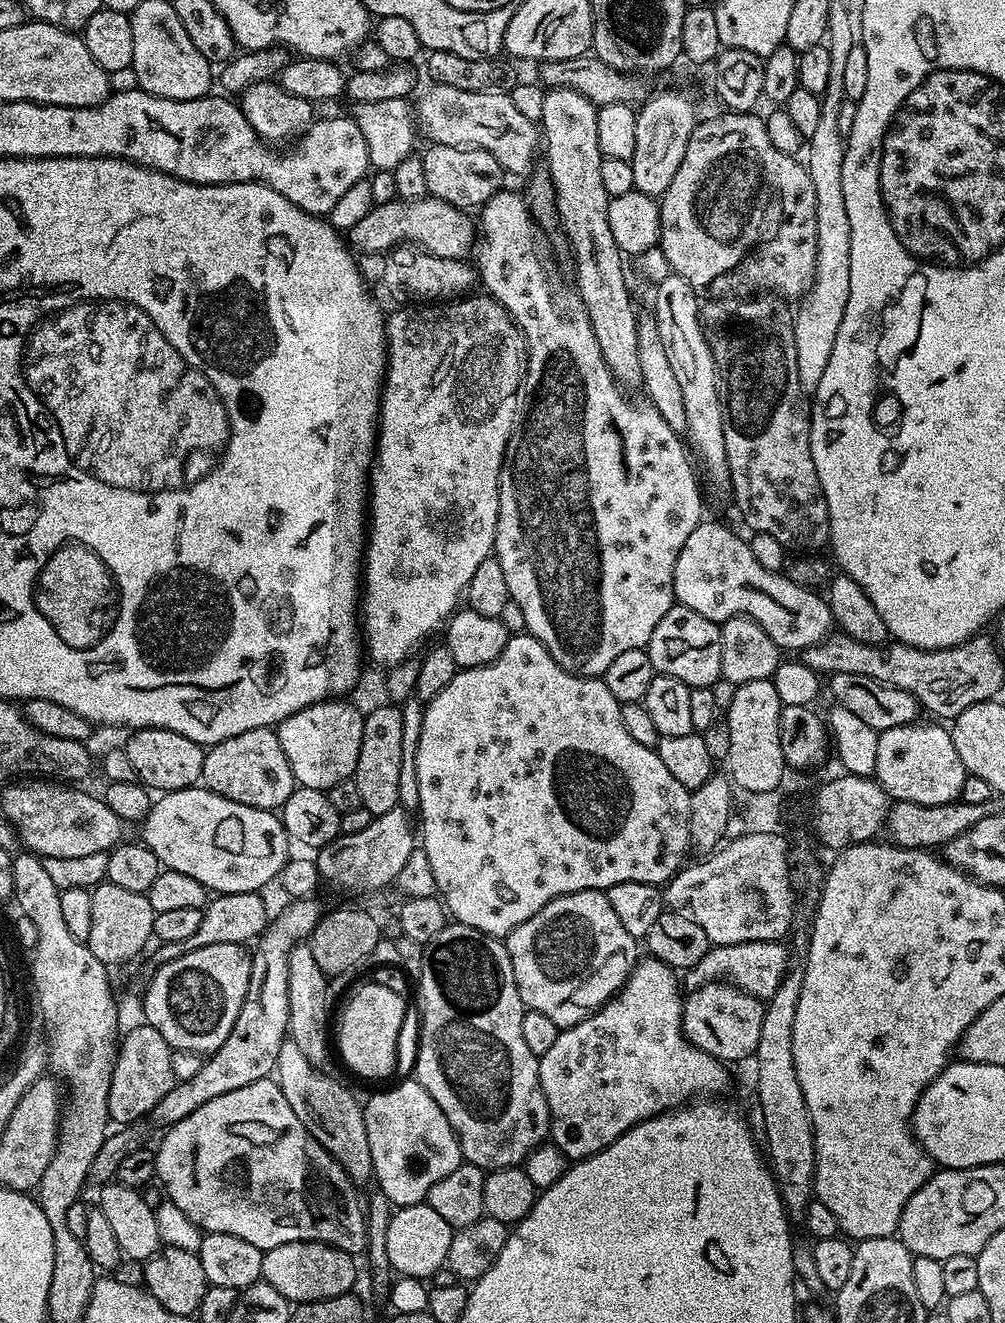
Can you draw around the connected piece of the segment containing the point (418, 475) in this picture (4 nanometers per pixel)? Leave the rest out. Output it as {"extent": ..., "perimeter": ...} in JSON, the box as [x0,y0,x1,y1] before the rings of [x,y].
{"extent":[358,294,528,670],"perimeter":[[[487,294],[480,296],[469,295],[467,298],[453,299],[451,302],[424,302],[419,306],[400,306],[393,316],[389,315],[386,320],[386,343],[388,346],[388,358],[386,361],[386,371],[384,374],[384,387],[380,394],[380,414],[378,417],[378,435],[376,437],[376,451],[374,453],[374,467],[370,472],[370,523],[366,528],[366,547],[362,557],[362,599],[358,604],[358,616],[362,621],[362,640],[366,645],[366,656],[376,664],[381,664],[384,670],[391,670],[397,664],[401,664],[413,655],[412,651],[435,630],[436,627],[443,625],[457,611],[462,597],[465,595],[470,578],[474,578],[474,570],[478,570],[478,565],[493,555],[496,546],[496,523],[498,522],[498,506],[500,505],[500,470],[504,467],[504,451],[508,445],[508,440],[512,436],[512,429],[518,423],[518,397],[522,392],[524,374],[528,371],[528,347],[524,341],[524,336],[520,333],[518,325],[512,321],[512,316],[506,311],[498,301],[492,299]]]}

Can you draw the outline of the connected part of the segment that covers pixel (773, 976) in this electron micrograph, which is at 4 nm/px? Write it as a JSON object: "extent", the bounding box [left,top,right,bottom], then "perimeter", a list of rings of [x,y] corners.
{"extent":[682,940,789,1002],"perimeter":[[[779,940],[738,942],[736,945],[715,945],[708,953],[682,976],[685,989],[695,990],[703,984],[724,982],[743,988],[751,996],[757,996],[765,1002],[778,990],[784,973],[789,971],[788,952]]]}

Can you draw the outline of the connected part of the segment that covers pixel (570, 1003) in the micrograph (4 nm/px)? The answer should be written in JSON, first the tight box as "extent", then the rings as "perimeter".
{"extent":[503,888,638,1030],"perimeter":[[[587,888],[555,896],[538,914],[526,918],[508,936],[503,937],[514,970],[516,985],[525,1009],[534,1008],[553,1019],[561,1030],[585,1020],[588,1015],[611,1000],[623,988],[628,976],[638,963],[638,940],[622,926],[603,891]]]}

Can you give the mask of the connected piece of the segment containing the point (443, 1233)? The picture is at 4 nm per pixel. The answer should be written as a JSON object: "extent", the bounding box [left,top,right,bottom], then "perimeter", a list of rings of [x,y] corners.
{"extent":[386,1202,452,1281],"perimeter":[[[426,1202],[397,1207],[389,1218],[386,1230],[386,1254],[392,1263],[393,1273],[401,1277],[427,1281],[448,1263],[448,1251],[452,1241],[452,1225],[440,1217]]]}

